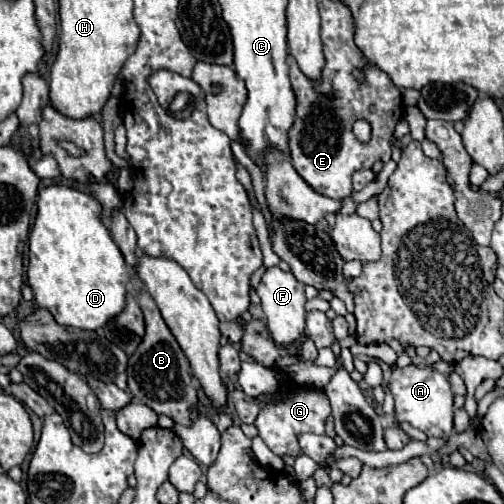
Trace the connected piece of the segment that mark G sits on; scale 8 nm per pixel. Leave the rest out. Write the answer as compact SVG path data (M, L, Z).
M288 384L288 388L278 390L272 394L274 402L268 402L270 394L258 396L264 406L260 408L260 414L254 420L254 426L258 428L258 436L266 442L266 446L278 454L278 456L292 456L298 458L302 456L302 448L298 446L298 434L312 432L312 434L324 434L326 432L326 418L330 414L330 402L324 394L324 390L314 390L314 388L304 388L296 384Z

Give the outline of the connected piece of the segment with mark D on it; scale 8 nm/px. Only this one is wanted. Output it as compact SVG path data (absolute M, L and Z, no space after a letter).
M52 184L38 194L38 214L30 232L28 244L28 284L34 292L34 300L40 308L58 312L58 324L78 330L102 328L110 318L118 316L126 302L126 284L130 282L130 266L126 264L120 248L114 244L110 230L104 224L100 202L82 190Z

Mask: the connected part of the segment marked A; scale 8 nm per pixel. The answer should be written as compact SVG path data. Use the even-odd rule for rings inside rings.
M408 364L404 368L394 366L390 376L390 394L394 398L394 418L396 422L408 422L412 428L422 430L426 436L448 440L454 432L452 428L452 400L450 382L444 374L432 368L432 364L416 366Z

